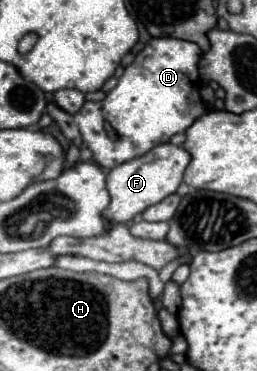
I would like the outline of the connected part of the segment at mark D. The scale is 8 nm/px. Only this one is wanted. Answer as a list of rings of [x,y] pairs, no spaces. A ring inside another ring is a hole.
[[[152,38],[144,50],[134,58],[134,62],[124,70],[120,76],[118,84],[106,94],[104,100],[100,102],[86,102],[80,112],[74,116],[80,134],[86,142],[86,146],[92,150],[92,160],[102,166],[102,168],[114,168],[118,164],[124,164],[128,160],[144,156],[148,150],[154,146],[166,144],[174,134],[186,132],[196,118],[200,118],[206,108],[202,104],[202,98],[196,90],[196,74],[198,74],[198,58],[200,58],[200,48],[194,42],[180,42],[174,38]],[[104,124],[110,124],[116,132],[118,138],[110,138],[106,134]]]

